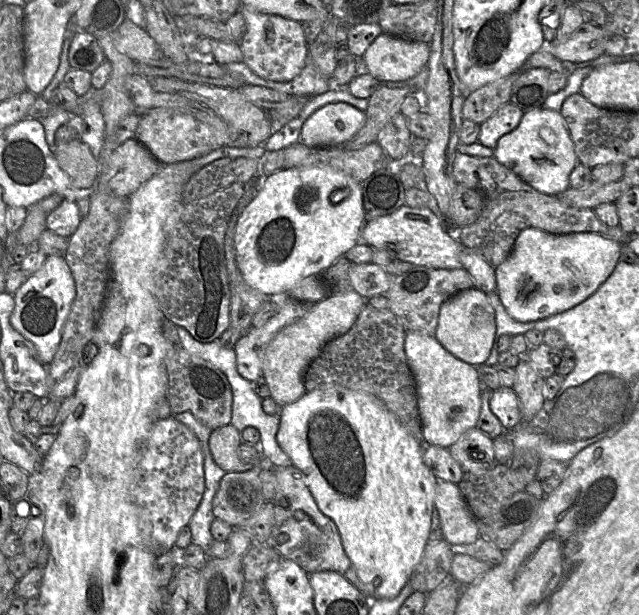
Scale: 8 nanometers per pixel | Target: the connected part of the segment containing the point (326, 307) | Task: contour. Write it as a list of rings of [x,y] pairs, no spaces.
[[[353,288],[342,293],[332,293],[314,303],[300,319],[281,329],[262,352],[262,374],[279,407],[301,398],[305,392],[304,374],[323,347],[335,337],[346,333],[355,323],[366,299]]]

